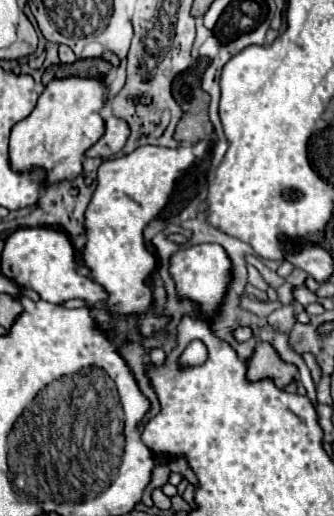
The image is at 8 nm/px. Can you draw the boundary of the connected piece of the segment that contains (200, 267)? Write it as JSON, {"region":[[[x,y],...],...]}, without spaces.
{"region":[[[219,244],[193,245],[189,249],[177,251],[171,257],[171,275],[177,283],[177,291],[181,297],[189,297],[201,305],[201,311],[205,315],[211,315],[217,311],[229,283],[229,259]]]}

